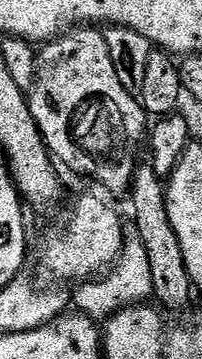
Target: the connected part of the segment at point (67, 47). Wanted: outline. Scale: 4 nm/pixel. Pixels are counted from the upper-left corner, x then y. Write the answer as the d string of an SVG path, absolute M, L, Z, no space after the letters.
M74 28L52 42L44 43L37 50L35 84L27 97L31 116L39 128L45 147L62 167L70 166L75 173L94 178L103 189L113 194L121 194L124 190L126 193L132 187L133 174L139 165L137 153L143 150L147 138L147 115L140 101L129 94L123 84L119 84L119 76L115 76L115 63L111 61L111 51L100 29Z

